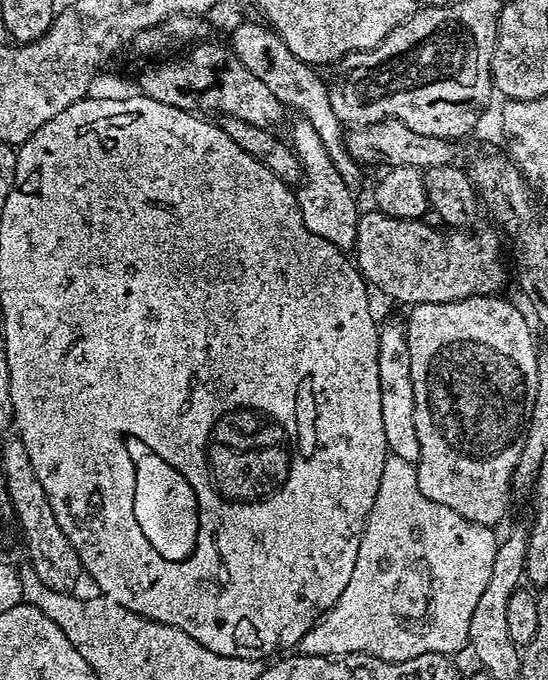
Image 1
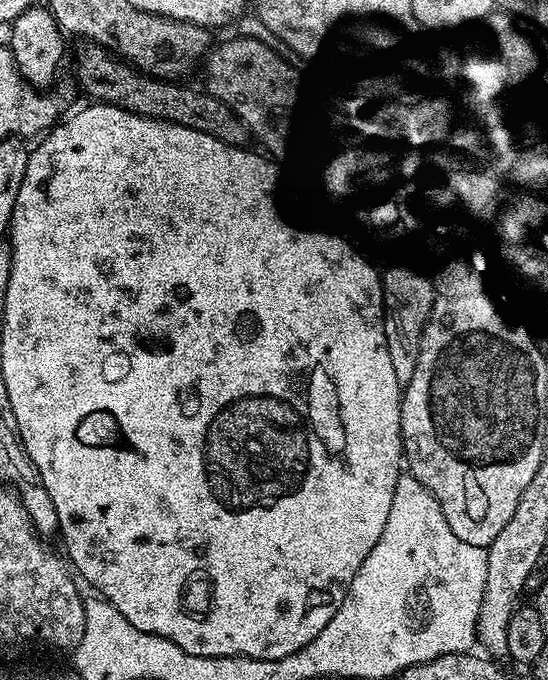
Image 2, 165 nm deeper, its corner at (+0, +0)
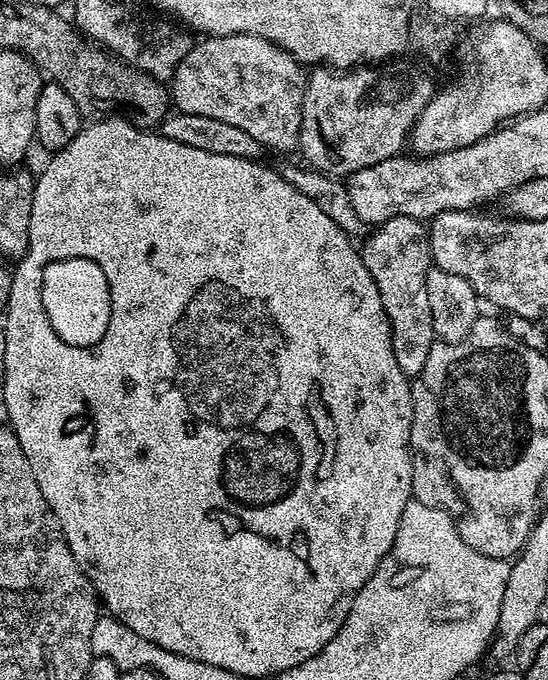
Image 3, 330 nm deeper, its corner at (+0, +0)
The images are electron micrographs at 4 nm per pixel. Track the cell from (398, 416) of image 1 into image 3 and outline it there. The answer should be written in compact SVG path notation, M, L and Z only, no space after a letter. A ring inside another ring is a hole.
M399 216L375 225L367 236L368 241L364 248L362 244L359 253L370 278L374 278L374 286L380 291L392 331L394 359L404 376L415 378L425 366L426 357L437 339L429 299L426 298L426 278L433 267L432 252L428 249L428 229L419 220Z

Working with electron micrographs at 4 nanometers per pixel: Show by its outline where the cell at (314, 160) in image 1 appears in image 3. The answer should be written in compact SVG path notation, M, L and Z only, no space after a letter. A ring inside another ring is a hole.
M210 36L193 43L170 81L175 111L222 118L258 138L265 149L288 152L300 142L302 102L308 81L305 65L261 36Z

